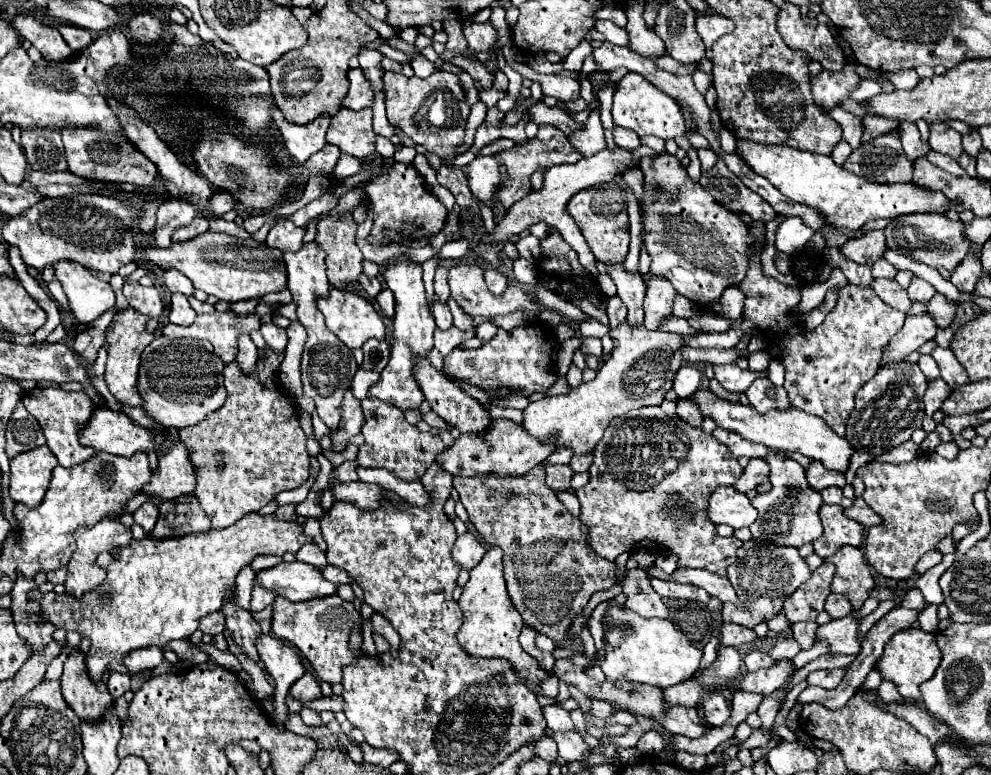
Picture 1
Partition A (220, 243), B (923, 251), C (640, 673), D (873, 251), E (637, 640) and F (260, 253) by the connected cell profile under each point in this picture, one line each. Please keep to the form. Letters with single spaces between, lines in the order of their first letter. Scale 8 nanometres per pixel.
A F
B
C E
D

